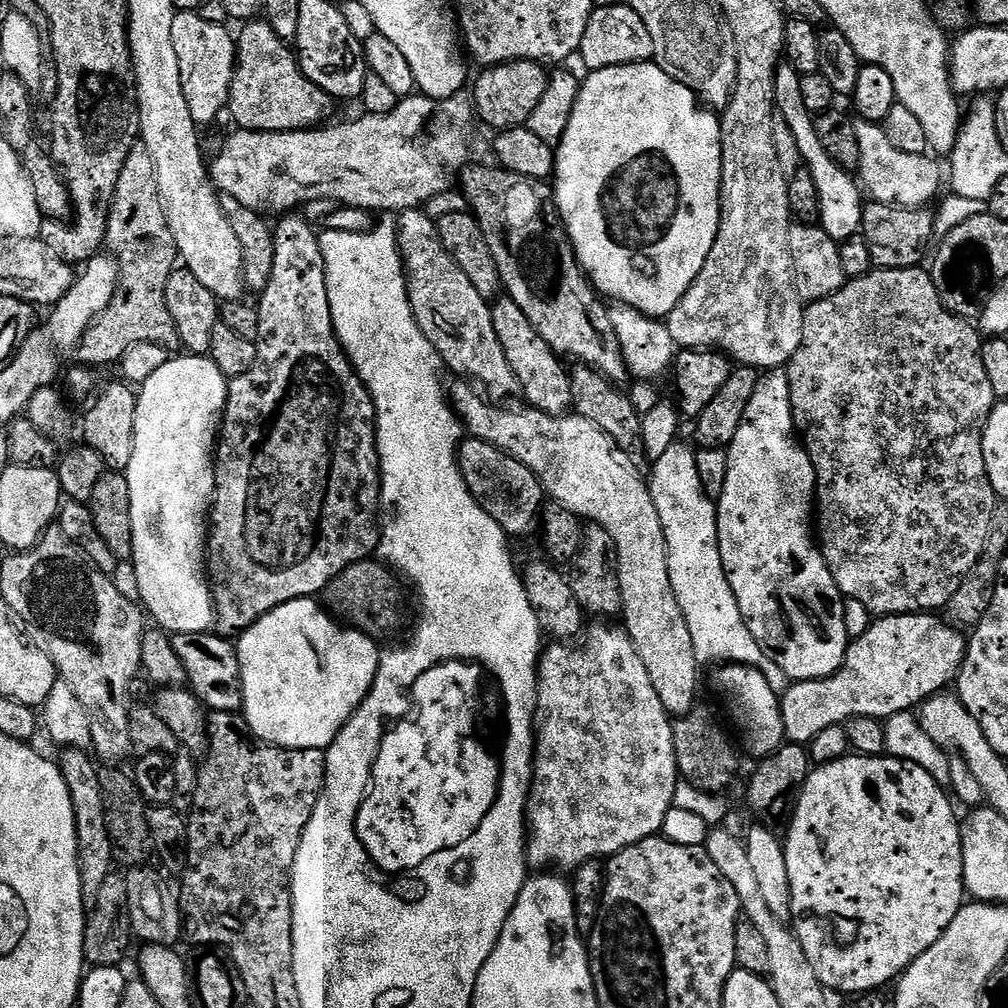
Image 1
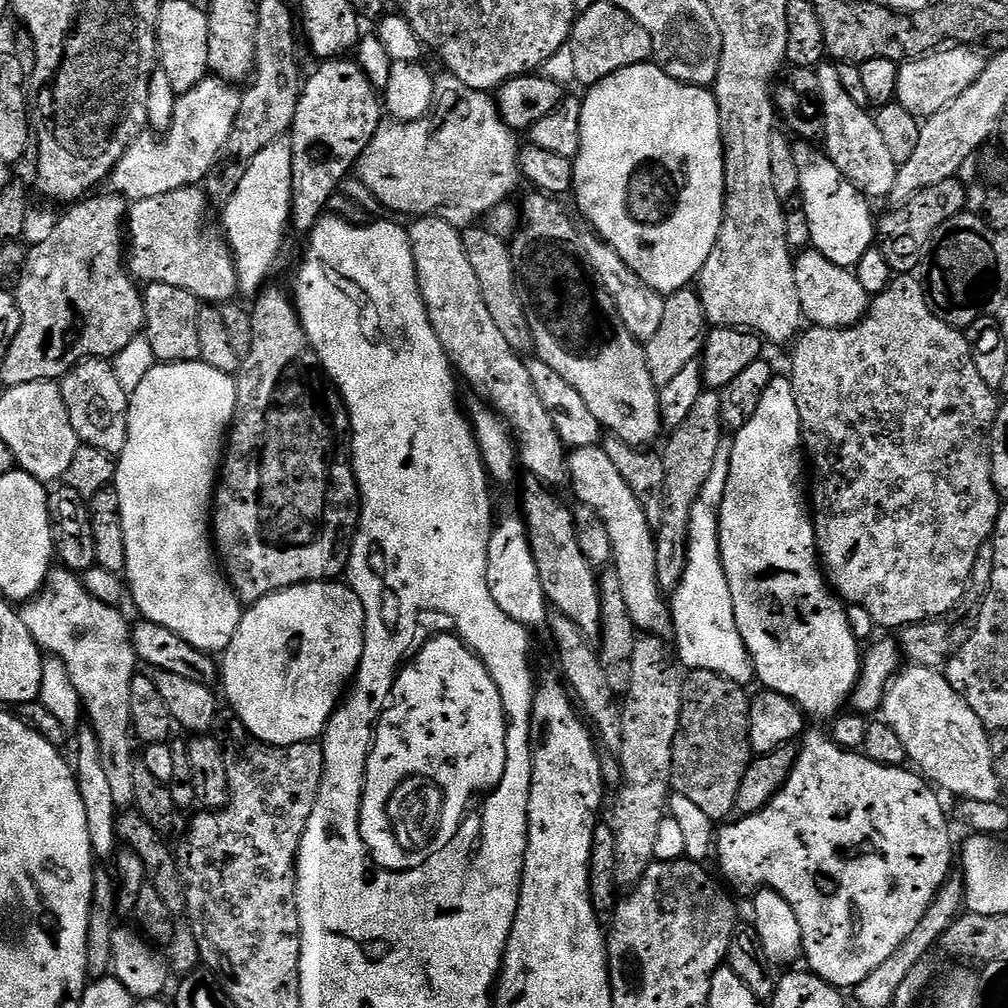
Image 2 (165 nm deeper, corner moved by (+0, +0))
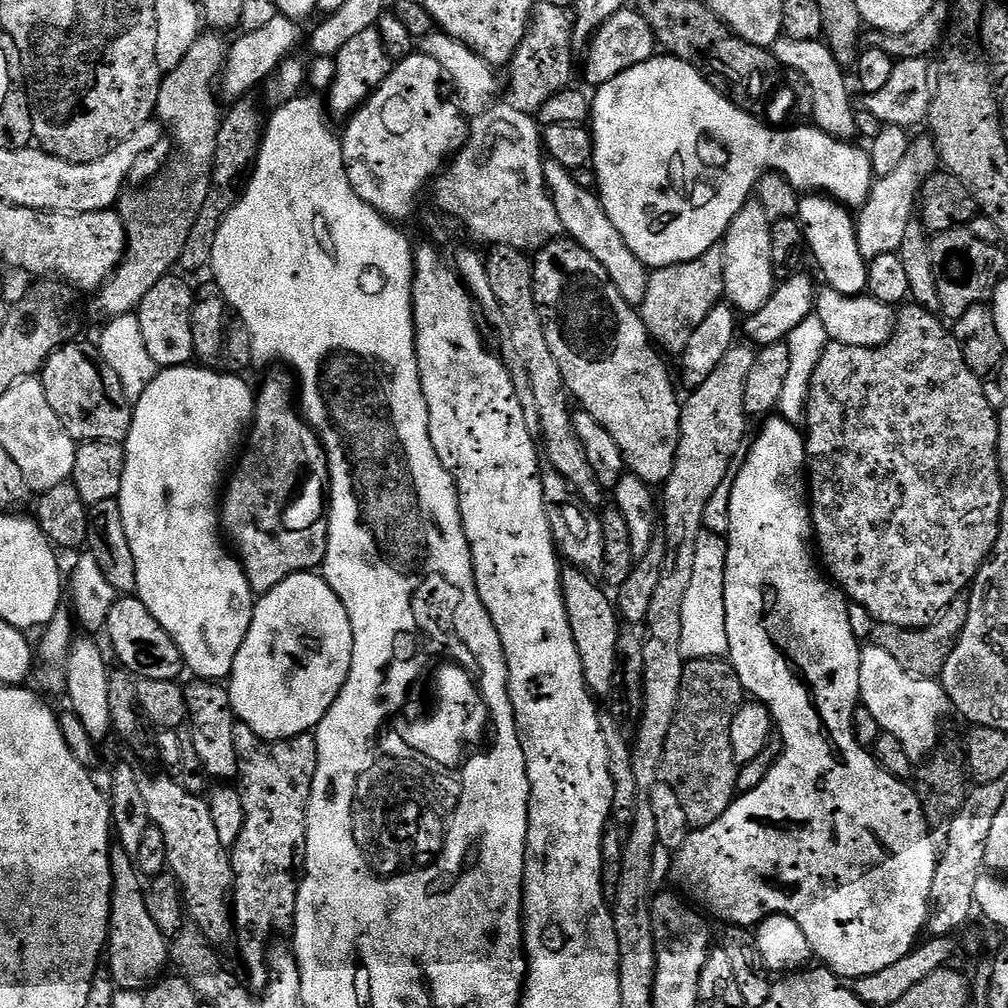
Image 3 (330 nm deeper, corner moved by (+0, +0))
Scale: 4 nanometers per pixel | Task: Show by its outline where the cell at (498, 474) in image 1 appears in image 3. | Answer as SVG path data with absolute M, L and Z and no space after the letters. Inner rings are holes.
M565 567L560 573L560 585L570 622L570 634L574 638L574 646L578 646L578 658L582 658L582 674L588 691L596 698L611 697L618 658L618 642L622 638L622 632L620 632L622 621L613 597L580 568Z

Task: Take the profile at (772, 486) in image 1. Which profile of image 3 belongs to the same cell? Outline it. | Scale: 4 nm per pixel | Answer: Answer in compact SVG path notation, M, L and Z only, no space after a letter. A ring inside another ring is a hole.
M768 418L763 421L764 429L756 436L756 441L752 444L752 449L748 452L748 457L744 460L744 465L740 469L737 467L734 472L734 479L731 481L732 493L730 494L730 510L728 511L728 530L726 539L728 542L728 553L726 554L726 594L724 601L726 602L726 638L728 639L728 655L727 659L730 661L732 668L738 674L738 678L742 682L745 693L749 697L755 698L759 703L768 707L769 712L772 713L775 731L782 738L784 749L778 758L778 762L770 770L770 774L766 774L766 778L762 778L762 782L758 782L758 786L754 786L754 790L737 795L736 799L732 801L731 806L726 810L726 814L722 814L722 818L718 818L718 822L714 822L705 828L697 828L689 831L686 842L679 850L675 852L672 858L672 871L671 879L677 880L690 895L691 899L704 900L708 896L708 904L712 907L712 912L716 916L721 916L722 919L728 920L729 925L732 926L756 926L766 916L782 915L789 916L794 922L798 922L798 926L802 926L802 934L806 934L806 942L810 942L812 947L813 957L823 967L827 968L829 972L835 972L837 977L843 978L848 982L855 982L861 976L877 974L880 970L885 970L888 966L898 962L900 958L905 958L910 954L913 948L916 947L918 941L921 939L922 933L925 931L928 922L928 899L930 898L930 882L934 882L934 870L936 869L936 862L938 859L938 844L928 837L930 825L927 818L924 817L924 808L920 805L920 799L916 797L916 789L911 783L894 778L890 774L886 774L886 770L882 770L878 766L878 762L873 758L869 749L863 748L859 742L854 738L854 730L852 729L852 709L860 704L860 649L862 647L861 641L854 638L854 634L850 630L850 618L848 617L849 601L846 599L843 592L839 587L833 586L822 575L821 569L818 567L817 561L814 559L813 549L810 547L809 541L813 539L814 533L812 531L812 517L809 512L810 504L806 499L806 436L803 431L800 432L795 423L787 418L781 420L772 420L776 418Z

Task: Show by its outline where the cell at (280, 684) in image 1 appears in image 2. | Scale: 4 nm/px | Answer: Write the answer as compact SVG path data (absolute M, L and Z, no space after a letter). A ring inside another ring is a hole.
M344 582L296 584L292 588L283 588L281 592L271 592L270 595L262 597L241 615L238 630L234 634L230 646L222 653L222 685L224 684L224 692L228 695L229 706L236 711L233 712L235 719L244 723L244 729L247 730L249 736L255 736L262 743L272 744L275 748L291 744L306 744L323 737L329 720L336 713L346 689L353 683L356 671L360 669L363 653L364 607L358 594L354 594L352 587Z

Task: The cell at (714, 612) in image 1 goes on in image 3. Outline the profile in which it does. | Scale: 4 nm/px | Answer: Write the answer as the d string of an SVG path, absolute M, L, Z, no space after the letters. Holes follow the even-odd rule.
M710 531L698 534L698 546L694 546L694 574L690 578L690 586L686 589L686 602L682 602L682 654L685 661L710 658L719 660L728 655L728 639L726 638L726 554L728 542L724 536Z

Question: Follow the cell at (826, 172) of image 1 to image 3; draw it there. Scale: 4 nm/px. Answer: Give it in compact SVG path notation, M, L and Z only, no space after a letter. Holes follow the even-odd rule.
M808 194L801 199L798 213L800 229L804 231L804 243L807 251L816 259L820 272L824 275L823 283L829 288L838 290L838 294L847 296L859 296L868 291L868 265L858 250L858 238L856 237L856 221L853 213L843 204L839 204L827 194Z

